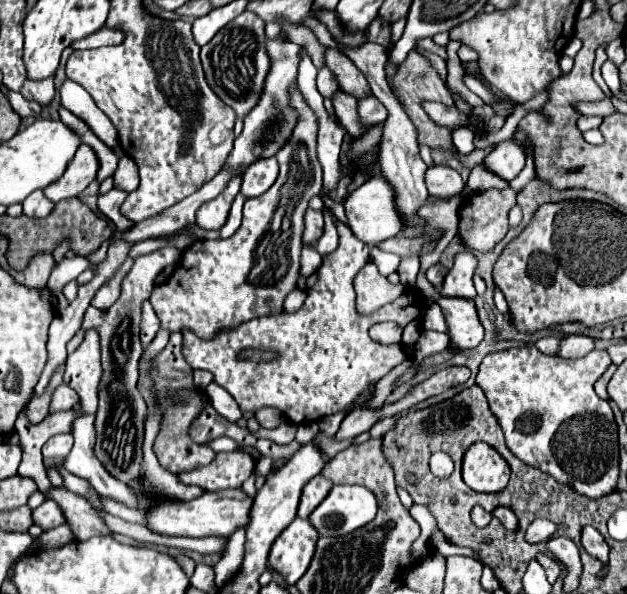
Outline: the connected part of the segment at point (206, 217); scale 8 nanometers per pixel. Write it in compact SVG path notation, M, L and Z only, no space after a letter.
M235 178L231 186L227 186L227 192L223 192L223 196L217 196L215 200L203 204L197 212L197 226L203 230L219 230L227 222L229 208L239 190L241 190L241 178Z

